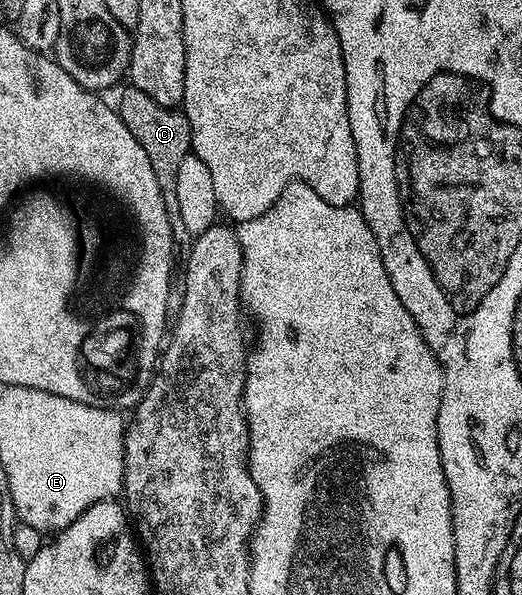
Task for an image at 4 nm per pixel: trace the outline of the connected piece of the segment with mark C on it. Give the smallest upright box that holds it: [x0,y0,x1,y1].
[116,85,192,236]

